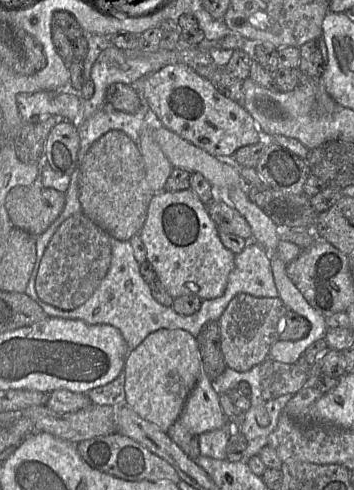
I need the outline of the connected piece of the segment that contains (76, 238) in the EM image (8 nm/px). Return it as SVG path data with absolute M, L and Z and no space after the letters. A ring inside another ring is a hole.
M82 212L71 215L53 234L37 271L35 289L44 302L63 310L85 303L99 286L110 267L111 236Z

